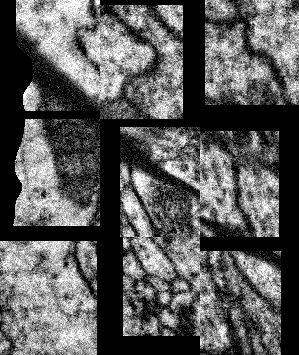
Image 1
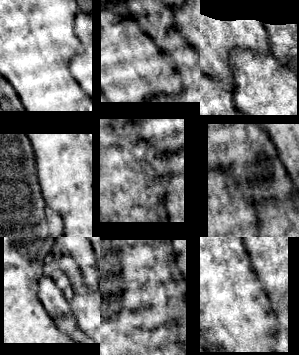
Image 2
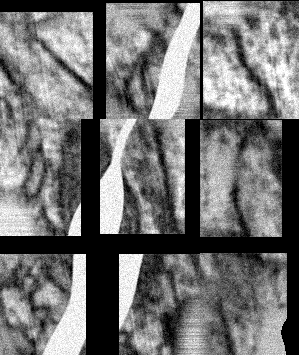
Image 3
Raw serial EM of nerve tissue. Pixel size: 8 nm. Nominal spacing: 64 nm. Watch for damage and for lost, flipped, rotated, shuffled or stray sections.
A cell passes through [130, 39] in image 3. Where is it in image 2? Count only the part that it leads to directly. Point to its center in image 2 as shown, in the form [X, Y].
[123, 62]

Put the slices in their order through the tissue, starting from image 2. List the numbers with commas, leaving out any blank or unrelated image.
2, 1, 3

